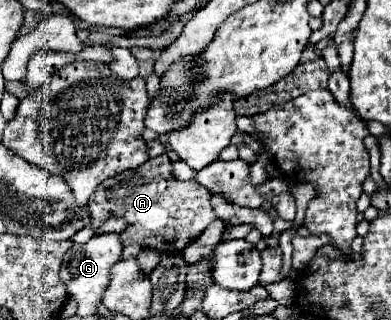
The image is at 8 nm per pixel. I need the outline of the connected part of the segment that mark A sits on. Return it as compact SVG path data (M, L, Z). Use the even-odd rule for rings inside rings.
M149 161L143 167L103 181L89 197L91 227L97 229L109 217L123 217L129 223L129 227L119 235L123 245L139 243L163 253L181 253L207 229L211 221L217 219L217 215L211 207L211 195L203 185L197 181L171 179L167 173L155 173L155 165L157 163Z

